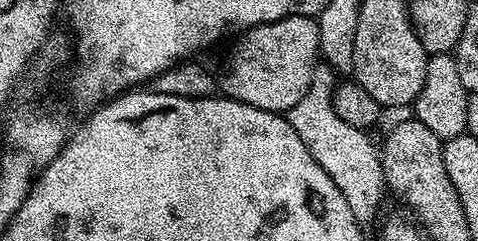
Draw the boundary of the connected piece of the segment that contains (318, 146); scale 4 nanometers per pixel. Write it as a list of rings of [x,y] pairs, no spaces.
[[[318,64],[314,68],[310,90],[299,104],[288,110],[287,117],[291,128],[299,132],[299,140],[303,140],[311,156],[315,156],[319,168],[323,168],[323,172],[335,180],[335,188],[343,192],[357,221],[368,224],[380,212],[381,196],[387,192],[382,155],[377,146],[373,147],[366,131],[347,124],[347,120],[339,120],[333,103],[333,90],[338,81],[338,75],[333,75],[331,67]]]

